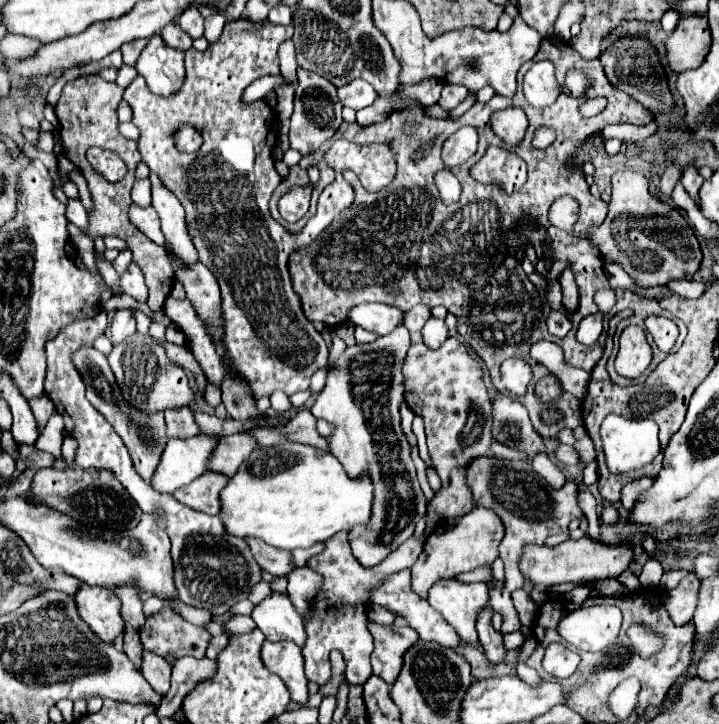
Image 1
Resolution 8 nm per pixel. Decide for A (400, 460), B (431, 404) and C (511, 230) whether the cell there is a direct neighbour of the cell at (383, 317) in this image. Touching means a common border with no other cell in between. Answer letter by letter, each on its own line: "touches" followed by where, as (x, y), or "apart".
A: touches (391, 331)
B: apart
C: touches (362, 302)

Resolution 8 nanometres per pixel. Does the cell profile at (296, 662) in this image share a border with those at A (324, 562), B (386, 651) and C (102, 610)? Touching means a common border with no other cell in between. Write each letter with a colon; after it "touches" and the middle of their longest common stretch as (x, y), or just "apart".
A: touches (304, 664)
B: apart
C: apart

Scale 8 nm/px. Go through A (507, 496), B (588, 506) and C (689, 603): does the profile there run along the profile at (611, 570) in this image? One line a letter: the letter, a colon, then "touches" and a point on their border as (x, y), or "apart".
A: touches (521, 555)
B: touches (592, 540)
C: apart

